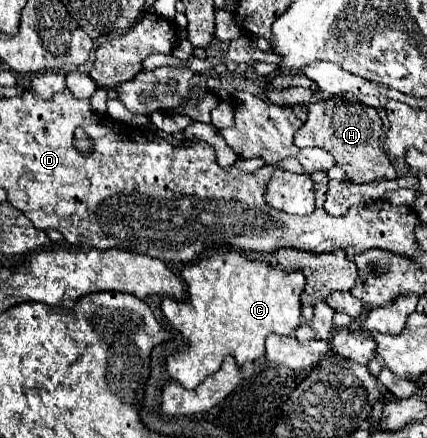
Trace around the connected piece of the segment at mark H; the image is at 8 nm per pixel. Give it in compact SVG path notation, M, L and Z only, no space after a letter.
M339 95L311 103L309 117L305 125L295 133L293 143L298 148L321 147L325 151L331 151L337 165L343 167L351 183L369 183L373 179L395 179L395 167L389 161L387 151L381 145L381 133L383 123L377 113L377 109L363 105L359 101L347 101Z

